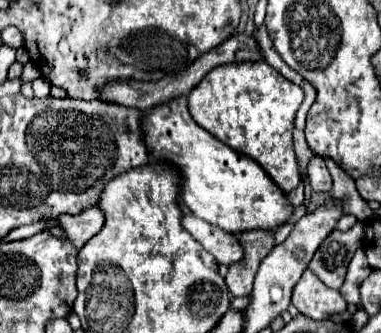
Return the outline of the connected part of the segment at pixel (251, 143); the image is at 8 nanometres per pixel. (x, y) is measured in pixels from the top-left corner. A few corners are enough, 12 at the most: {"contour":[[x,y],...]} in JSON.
{"contour":[[266,61],[212,69],[192,119],[298,187],[304,91]]}

